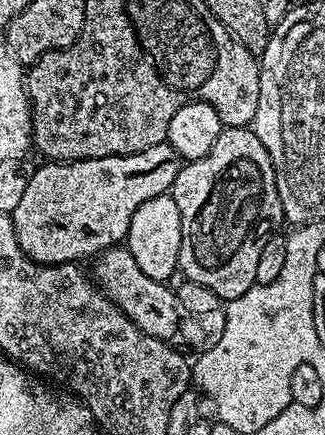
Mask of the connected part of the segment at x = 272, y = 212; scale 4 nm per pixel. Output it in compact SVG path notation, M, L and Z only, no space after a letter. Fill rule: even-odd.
M230 126L221 129L218 140L214 140L214 148L210 148L207 156L193 162L184 162L181 165L170 193L174 204L178 204L178 216L182 216L182 248L180 249L179 273L181 275L184 273L183 277L187 281L202 284L202 288L210 288L210 292L214 292L214 296L218 296L221 300L231 300L242 296L242 292L246 292L251 286L255 286L258 259L262 257L262 248L266 248L266 240L277 233L279 226L276 225L281 225L284 222L284 209L282 208L282 200L278 196L272 161L266 152L266 148L262 148L262 140L258 140L255 132L248 126Z

